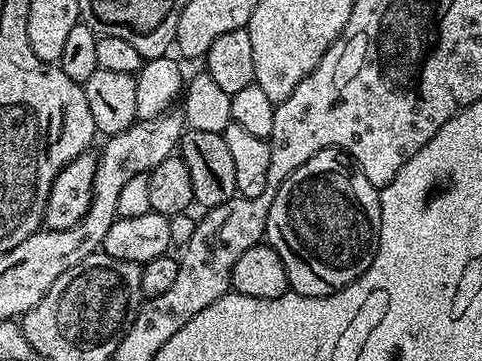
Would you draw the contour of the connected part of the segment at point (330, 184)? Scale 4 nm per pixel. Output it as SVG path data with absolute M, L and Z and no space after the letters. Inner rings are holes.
M324 150L311 156L307 164L295 168L295 172L283 180L267 216L264 241L275 248L275 252L279 252L279 260L283 260L283 268L287 268L287 280L292 293L302 294L305 298L325 298L339 292L363 276L367 268L371 268L371 260L375 260L375 252L381 242L380 223L381 195L378 187L370 184L367 176L363 176L361 169L354 165L345 151Z

